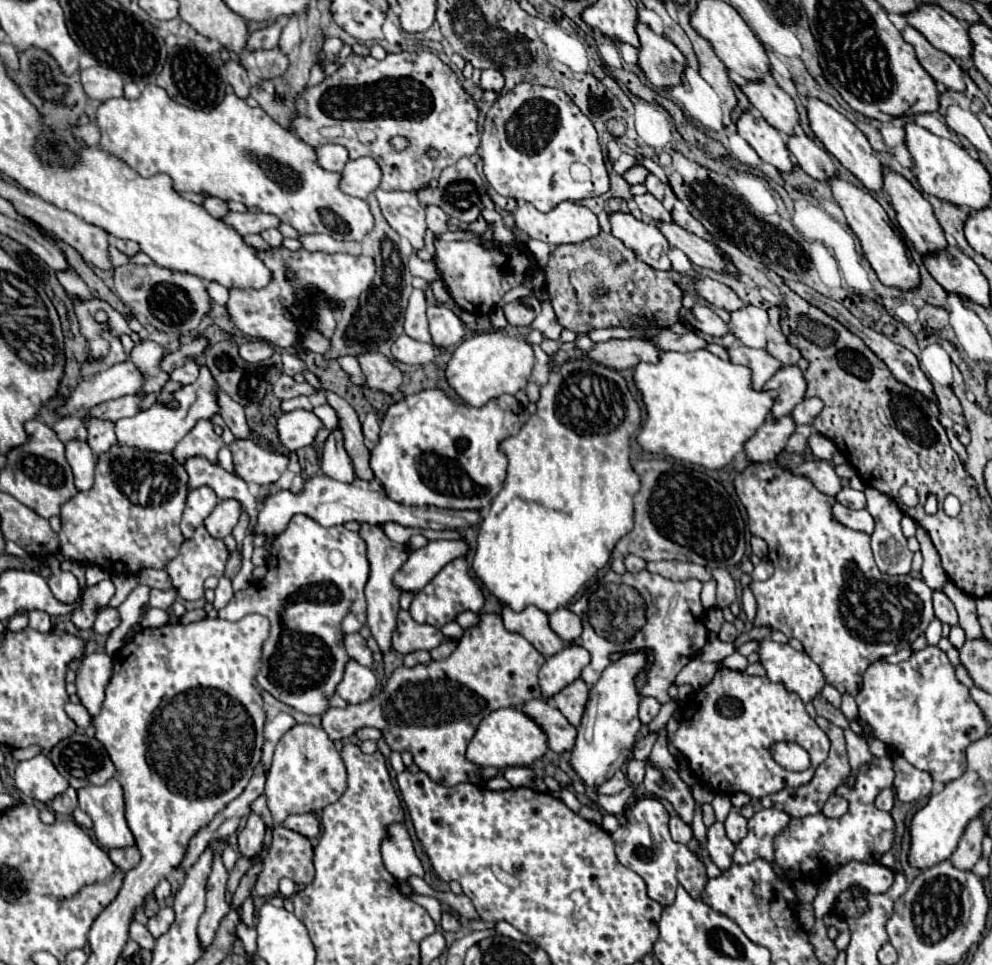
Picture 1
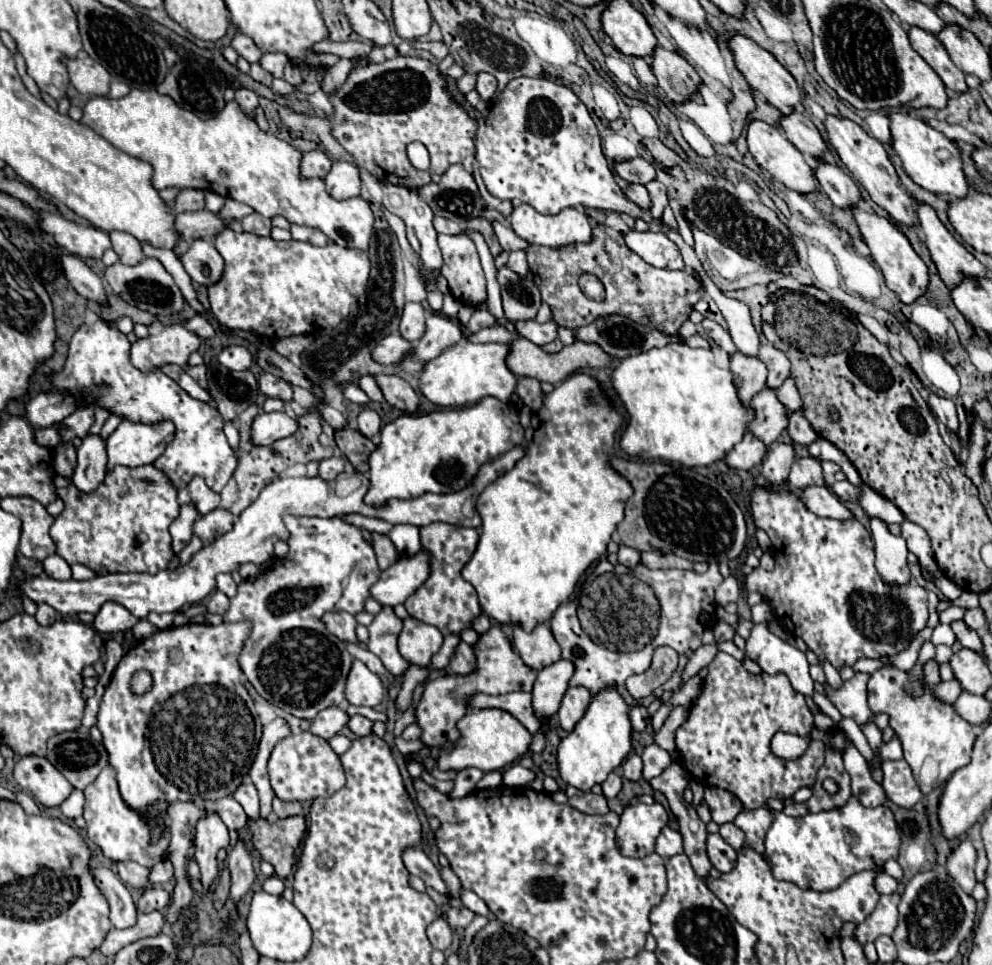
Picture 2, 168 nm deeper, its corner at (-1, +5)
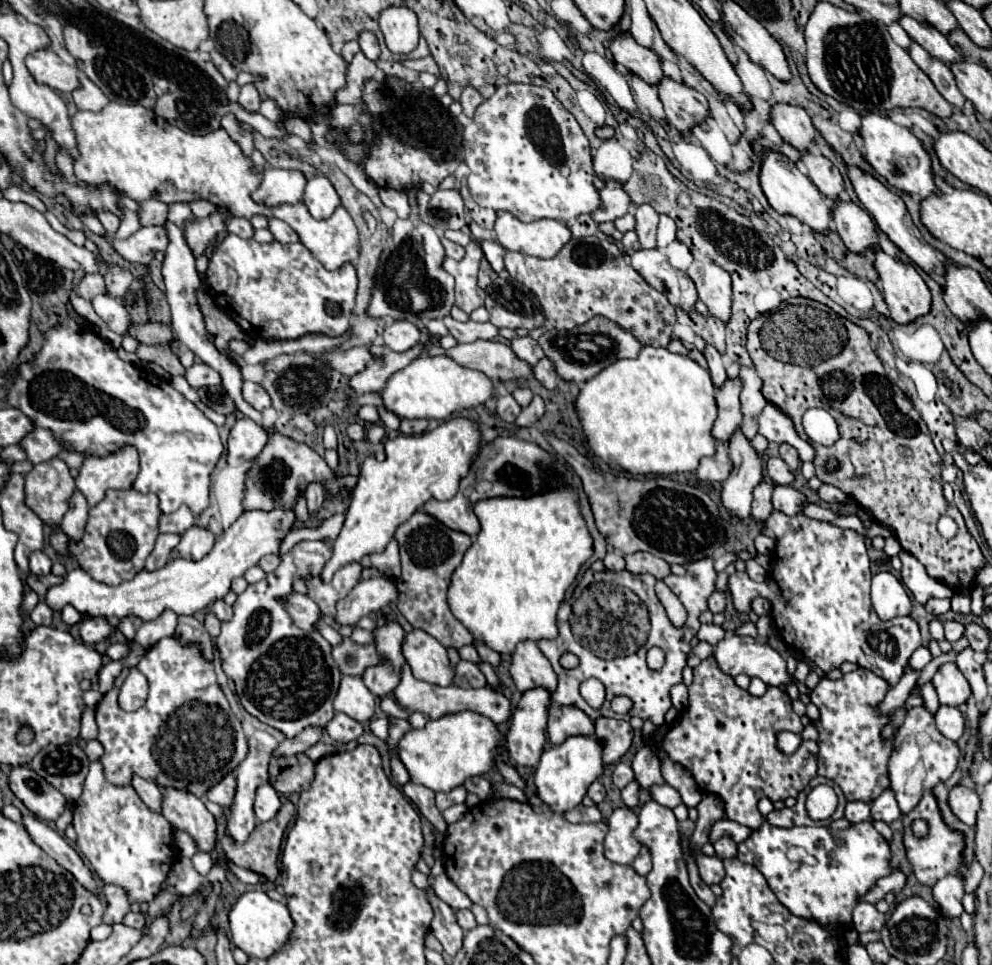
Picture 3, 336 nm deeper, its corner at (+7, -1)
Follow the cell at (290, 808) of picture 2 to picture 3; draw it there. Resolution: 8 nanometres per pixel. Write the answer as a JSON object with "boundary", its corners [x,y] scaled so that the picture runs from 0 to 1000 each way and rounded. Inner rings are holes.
{"boundary":[[[267,812],[259,817],[259,827],[257,827],[257,846],[261,852],[269,852],[277,848],[277,844],[283,839],[283,829],[281,823],[275,819],[273,812]]]}

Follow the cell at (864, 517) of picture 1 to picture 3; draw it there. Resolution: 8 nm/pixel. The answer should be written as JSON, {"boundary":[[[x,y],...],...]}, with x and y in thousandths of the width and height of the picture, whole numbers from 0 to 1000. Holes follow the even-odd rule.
{"boundary":[[[781,504],[779,508],[779,526],[787,528],[793,535],[803,535],[809,531],[809,524],[816,522],[816,516],[797,506],[797,504]]]}

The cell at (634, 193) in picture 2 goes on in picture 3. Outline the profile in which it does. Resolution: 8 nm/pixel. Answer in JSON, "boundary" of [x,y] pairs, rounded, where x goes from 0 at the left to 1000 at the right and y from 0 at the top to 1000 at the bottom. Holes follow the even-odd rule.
{"boundary":[[[608,195],[608,197],[604,197],[604,201],[606,201],[608,211],[604,218],[600,218],[596,222],[602,230],[622,228],[634,220],[636,205],[628,195]]]}

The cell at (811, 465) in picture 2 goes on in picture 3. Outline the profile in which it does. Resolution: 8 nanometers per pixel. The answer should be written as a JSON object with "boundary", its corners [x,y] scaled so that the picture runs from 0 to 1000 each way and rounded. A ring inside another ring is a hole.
{"boundary":[[[775,475],[771,481],[771,491],[781,499],[781,502],[797,502],[801,497],[801,491],[793,487],[793,481],[787,475]]]}

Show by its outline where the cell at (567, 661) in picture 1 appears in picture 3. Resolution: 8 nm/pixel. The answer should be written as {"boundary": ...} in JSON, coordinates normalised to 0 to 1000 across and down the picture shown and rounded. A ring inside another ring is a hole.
{"boundary":[[[541,711],[527,717],[515,748],[513,759],[509,763],[509,771],[513,783],[523,794],[541,794],[547,771],[549,771],[549,754],[551,754],[551,738],[553,738],[555,719],[553,715]]]}

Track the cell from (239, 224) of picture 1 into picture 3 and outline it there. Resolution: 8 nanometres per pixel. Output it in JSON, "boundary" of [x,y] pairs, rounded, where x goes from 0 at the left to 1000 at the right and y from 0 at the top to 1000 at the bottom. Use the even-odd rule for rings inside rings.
{"boundary":[[[144,234],[128,249],[114,249],[114,257],[130,272],[150,274],[158,261],[168,257],[168,238],[166,234]]]}

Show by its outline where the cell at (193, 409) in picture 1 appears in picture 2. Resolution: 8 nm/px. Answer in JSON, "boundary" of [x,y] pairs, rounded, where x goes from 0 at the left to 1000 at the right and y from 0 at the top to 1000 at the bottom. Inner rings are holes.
{"boundary":[[[124,435],[118,446],[108,454],[108,489],[118,481],[136,485],[156,479],[164,464],[172,458],[176,444],[164,439],[164,444],[152,444],[148,439],[132,439]]]}

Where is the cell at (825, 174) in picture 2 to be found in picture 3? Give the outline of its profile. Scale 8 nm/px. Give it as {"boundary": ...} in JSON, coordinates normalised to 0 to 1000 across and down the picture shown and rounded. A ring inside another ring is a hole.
{"boundary":[[[844,205],[838,213],[840,234],[858,261],[874,261],[884,253],[878,224],[862,209]]]}

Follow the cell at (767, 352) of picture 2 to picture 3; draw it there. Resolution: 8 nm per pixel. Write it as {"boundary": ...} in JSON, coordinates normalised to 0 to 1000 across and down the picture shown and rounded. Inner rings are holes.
{"boundary":[[[747,379],[745,392],[749,394],[749,404],[747,404],[747,425],[749,425],[747,448],[757,456],[765,446],[765,429],[769,427],[769,421],[773,421],[773,415],[767,408],[769,394],[765,392],[765,388],[759,379]]]}

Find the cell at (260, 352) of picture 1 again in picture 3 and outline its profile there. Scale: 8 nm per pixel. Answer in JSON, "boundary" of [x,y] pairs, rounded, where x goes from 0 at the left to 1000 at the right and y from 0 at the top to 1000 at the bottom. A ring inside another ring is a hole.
{"boundary":[[[195,377],[189,388],[186,394],[199,404],[199,402],[209,402],[209,400],[217,400],[223,398],[221,388],[217,388],[217,383],[213,383],[213,379],[209,377]]]}

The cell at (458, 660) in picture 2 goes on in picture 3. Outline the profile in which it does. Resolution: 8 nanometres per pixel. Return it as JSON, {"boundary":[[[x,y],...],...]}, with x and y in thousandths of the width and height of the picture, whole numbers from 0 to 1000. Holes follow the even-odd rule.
{"boundary":[[[463,684],[463,688],[459,690],[457,709],[465,711],[465,713],[487,713],[487,711],[491,711],[489,701],[481,692],[481,688],[471,686],[471,684]]]}

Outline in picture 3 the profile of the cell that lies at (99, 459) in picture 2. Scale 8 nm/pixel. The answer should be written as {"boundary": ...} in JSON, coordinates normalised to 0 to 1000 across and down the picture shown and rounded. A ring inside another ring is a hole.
{"boundary":[[[76,508],[76,512],[72,514],[72,520],[70,520],[70,528],[68,528],[66,537],[61,539],[61,549],[66,553],[70,553],[74,560],[80,560],[84,555],[88,531],[90,531],[88,516],[84,516],[84,512],[80,512],[80,508]]]}

